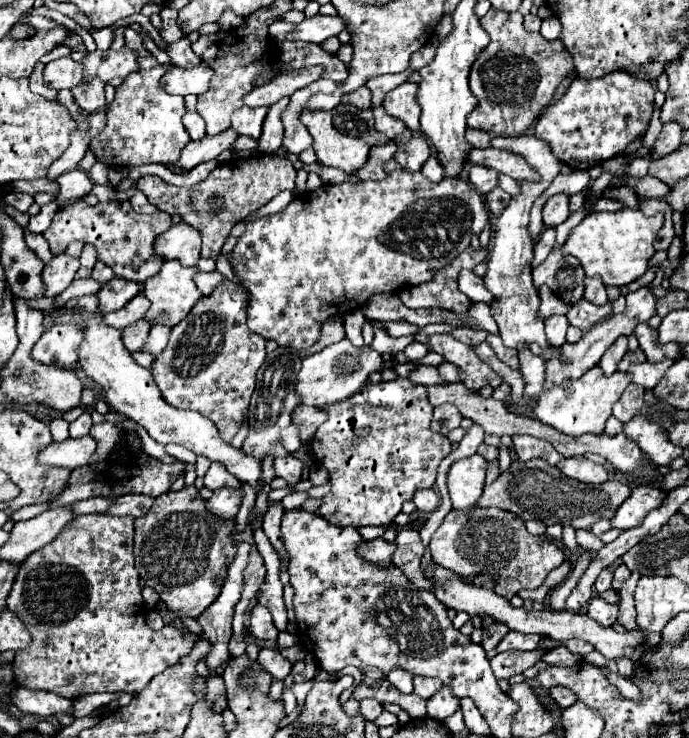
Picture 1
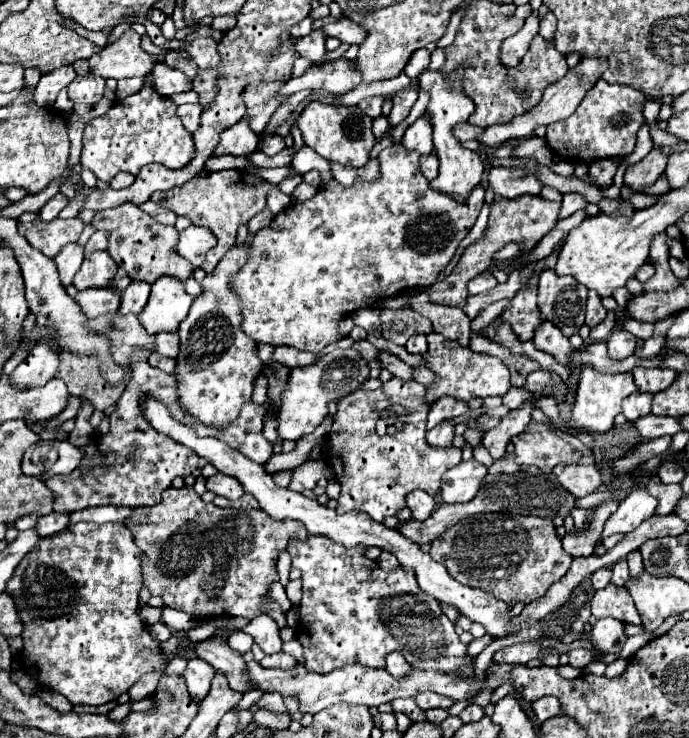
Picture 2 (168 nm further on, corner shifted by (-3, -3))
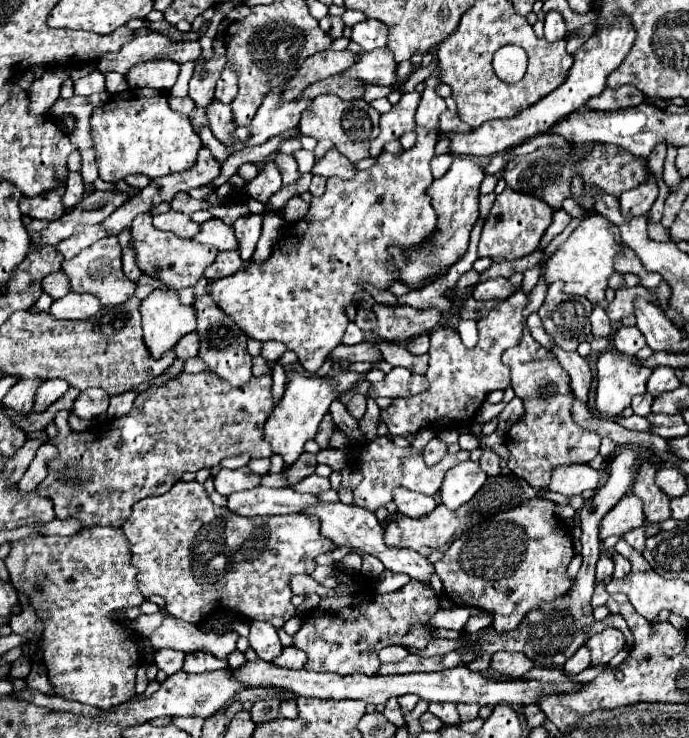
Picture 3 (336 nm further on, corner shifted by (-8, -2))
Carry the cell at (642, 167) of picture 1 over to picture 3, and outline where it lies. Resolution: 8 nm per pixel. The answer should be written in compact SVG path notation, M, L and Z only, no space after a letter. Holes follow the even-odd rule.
M559 209L559 211L553 215L553 223L551 223L551 227L545 231L545 235L543 235L539 247L549 245L549 241L551 241L555 235L559 235L559 233L565 229L565 225L567 225L569 221L571 221L571 215L567 215L563 209Z

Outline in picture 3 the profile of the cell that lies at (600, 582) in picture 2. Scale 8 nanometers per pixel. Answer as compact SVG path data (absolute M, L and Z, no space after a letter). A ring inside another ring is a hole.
M603 553L597 561L597 581L605 581L611 575L613 575L613 559L607 553Z

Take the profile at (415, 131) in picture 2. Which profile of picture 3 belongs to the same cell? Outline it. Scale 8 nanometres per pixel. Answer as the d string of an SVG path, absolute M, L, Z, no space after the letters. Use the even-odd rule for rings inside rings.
M437 69L433 71L433 75L429 79L425 79L425 91L421 93L421 103L417 107L417 115L415 121L421 127L427 127L429 131L439 131L439 117L441 113L447 109L445 99L439 97L435 93L435 87L439 85L439 77L437 77Z

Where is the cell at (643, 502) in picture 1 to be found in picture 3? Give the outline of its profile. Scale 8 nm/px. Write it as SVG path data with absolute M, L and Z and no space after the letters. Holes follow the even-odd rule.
M625 495L613 511L605 515L605 521L601 521L601 539L607 539L611 535L625 535L645 523L643 513L643 501L635 495Z

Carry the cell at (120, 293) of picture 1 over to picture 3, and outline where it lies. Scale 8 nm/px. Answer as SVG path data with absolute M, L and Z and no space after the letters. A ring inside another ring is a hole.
M67 293L51 305L51 315L57 319L89 319L101 309L101 301L95 295Z

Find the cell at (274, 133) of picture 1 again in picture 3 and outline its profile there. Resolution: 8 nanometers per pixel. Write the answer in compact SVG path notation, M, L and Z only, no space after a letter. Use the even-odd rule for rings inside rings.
M331 77L331 79L321 79L317 83L311 83L301 97L313 99L315 95L323 95L323 93L333 93L341 99L359 99L363 95L363 83L361 81L345 81L341 77Z

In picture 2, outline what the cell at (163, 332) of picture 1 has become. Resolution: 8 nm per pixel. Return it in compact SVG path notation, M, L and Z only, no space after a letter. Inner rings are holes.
M158 334L156 336L156 352L158 354L164 354L164 356L170 356L170 358L176 358L176 354L180 352L180 338L178 334Z

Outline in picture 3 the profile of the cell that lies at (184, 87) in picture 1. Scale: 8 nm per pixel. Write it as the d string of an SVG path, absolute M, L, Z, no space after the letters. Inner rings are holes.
M149 61L135 65L129 75L127 83L129 87L153 87L161 91L169 91L179 75L179 63L175 61Z

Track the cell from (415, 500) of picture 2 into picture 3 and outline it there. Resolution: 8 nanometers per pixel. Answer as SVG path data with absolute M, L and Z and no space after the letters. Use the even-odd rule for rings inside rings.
M395 489L393 501L395 501L399 513L403 513L407 517L425 517L429 511L433 511L437 507L433 497L415 493L415 491L407 491L407 489Z

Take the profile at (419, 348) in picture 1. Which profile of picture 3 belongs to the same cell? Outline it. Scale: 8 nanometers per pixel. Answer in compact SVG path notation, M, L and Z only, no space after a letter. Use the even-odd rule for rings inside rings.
M417 335L417 337L409 339L409 341L407 341L407 349L409 349L413 355L427 353L427 351L429 351L429 335Z

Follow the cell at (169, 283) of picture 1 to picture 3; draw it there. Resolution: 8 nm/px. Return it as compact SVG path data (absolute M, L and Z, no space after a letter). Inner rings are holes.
M155 289L141 303L145 345L159 357L171 349L181 335L195 331L195 309L183 305L177 289Z

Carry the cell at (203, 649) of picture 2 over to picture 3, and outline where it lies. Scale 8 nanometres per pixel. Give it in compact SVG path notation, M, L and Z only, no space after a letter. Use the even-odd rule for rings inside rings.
M167 615L167 619L163 621L163 625L159 629L153 631L153 639L151 645L155 651L159 649L177 649L183 653L191 653L191 651L209 651L213 653L217 659L227 661L229 653L235 651L235 643L237 643L237 633L225 633L225 635L217 635L215 631L203 631L197 625L179 621L171 615Z

